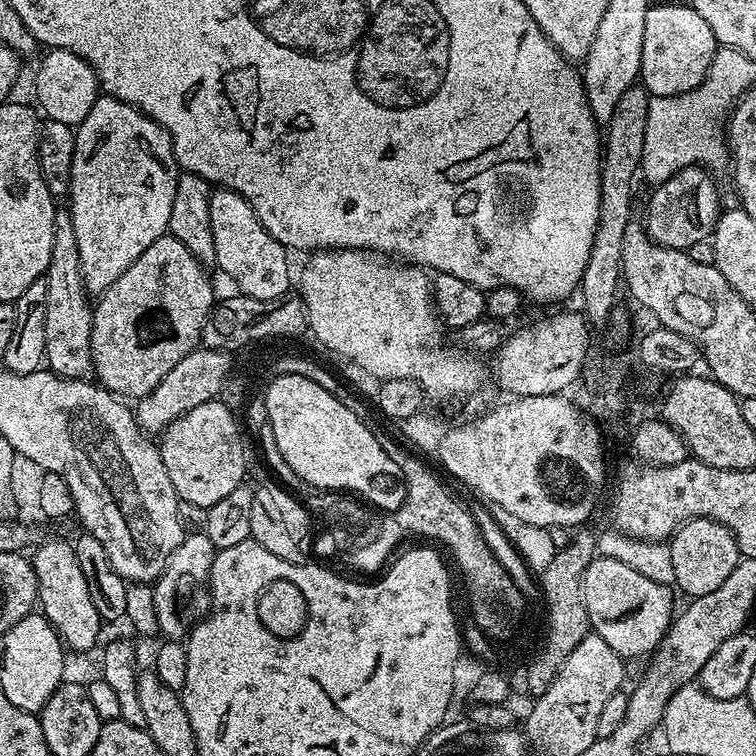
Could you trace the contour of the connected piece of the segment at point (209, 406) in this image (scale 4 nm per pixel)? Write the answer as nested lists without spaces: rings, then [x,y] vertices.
[[[217,398],[215,400],[207,400],[202,406],[194,406],[194,410],[190,410],[186,414],[182,414],[169,428],[164,429],[158,440],[162,466],[166,466],[166,474],[170,474],[170,482],[174,482],[174,490],[181,501],[192,503],[194,506],[198,506],[199,508],[206,510],[210,506],[214,506],[214,502],[218,502],[222,498],[226,498],[226,494],[231,494],[239,484],[245,483],[246,477],[244,477],[244,471],[247,470],[248,464],[244,461],[244,440],[240,437],[240,428],[236,425],[236,419],[237,417],[234,413],[230,411],[219,398]]]

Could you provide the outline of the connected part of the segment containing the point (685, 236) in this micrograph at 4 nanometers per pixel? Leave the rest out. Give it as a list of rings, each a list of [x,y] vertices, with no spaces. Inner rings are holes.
[[[692,165],[672,175],[666,182],[657,185],[653,190],[646,206],[644,225],[658,245],[670,249],[687,251],[697,242],[709,239],[716,228],[722,205],[718,190],[703,167]]]

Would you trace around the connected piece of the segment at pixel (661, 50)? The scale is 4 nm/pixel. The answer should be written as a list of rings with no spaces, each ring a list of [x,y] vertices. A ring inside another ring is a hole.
[[[691,3],[656,4],[646,10],[646,30],[642,37],[642,66],[639,83],[649,97],[681,96],[694,90],[710,70],[718,42],[714,30],[694,10]]]

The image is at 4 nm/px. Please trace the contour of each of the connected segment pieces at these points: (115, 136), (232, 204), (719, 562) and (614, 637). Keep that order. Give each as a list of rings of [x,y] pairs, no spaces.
[[[99,95],[90,114],[75,125],[76,145],[72,163],[70,211],[74,222],[74,238],[78,238],[78,258],[84,275],[84,287],[89,293],[105,292],[140,255],[158,238],[168,232],[170,210],[174,206],[174,190],[178,165],[172,152],[172,135],[158,122],[154,122],[144,112],[139,112],[133,104],[113,96]]]
[[[220,188],[213,191],[210,198],[210,230],[214,234],[215,267],[221,268],[230,279],[236,283],[235,291],[241,296],[249,296],[255,300],[277,300],[280,296],[289,295],[288,283],[293,283],[294,276],[288,273],[289,249],[279,244],[272,235],[258,222],[258,214],[237,192],[230,188]]]
[[[697,516],[685,520],[670,537],[668,544],[670,558],[674,561],[675,587],[685,592],[685,597],[710,594],[730,578],[734,566],[742,559],[740,548],[726,526],[716,520],[707,520]]]
[[[597,555],[590,562],[590,566],[586,566],[584,581],[580,585],[591,631],[600,636],[602,642],[606,642],[606,646],[610,646],[610,650],[614,650],[625,658],[644,655],[647,657],[649,654],[655,653],[674,619],[673,589],[669,585],[654,582],[650,578],[646,578],[646,574],[638,574],[638,570],[630,570],[630,566],[625,566],[624,563],[618,562],[614,558],[606,558],[601,555]]]

